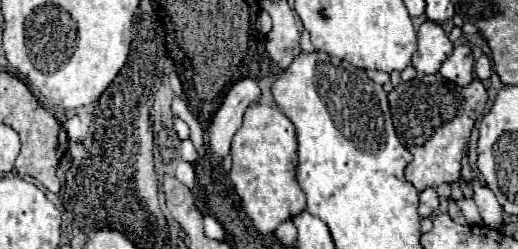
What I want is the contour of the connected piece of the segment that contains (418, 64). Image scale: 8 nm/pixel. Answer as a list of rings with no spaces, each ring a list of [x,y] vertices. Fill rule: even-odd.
[[[423,22],[417,30],[419,48],[413,54],[413,68],[421,74],[437,74],[441,64],[451,56],[453,44],[443,32],[443,28],[435,22]]]

